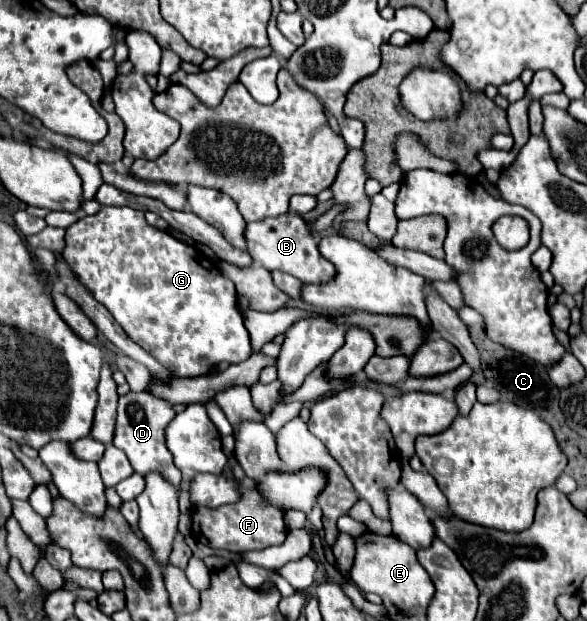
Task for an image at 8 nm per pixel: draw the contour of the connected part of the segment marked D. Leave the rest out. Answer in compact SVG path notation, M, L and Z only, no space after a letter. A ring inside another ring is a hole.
M127 393L119 397L117 407L117 427L113 445L129 457L133 469L139 475L147 475L151 471L161 473L171 485L181 483L181 473L173 465L173 457L169 457L169 449L165 449L165 427L173 421L175 409L169 401L161 397L153 397L151 393Z

